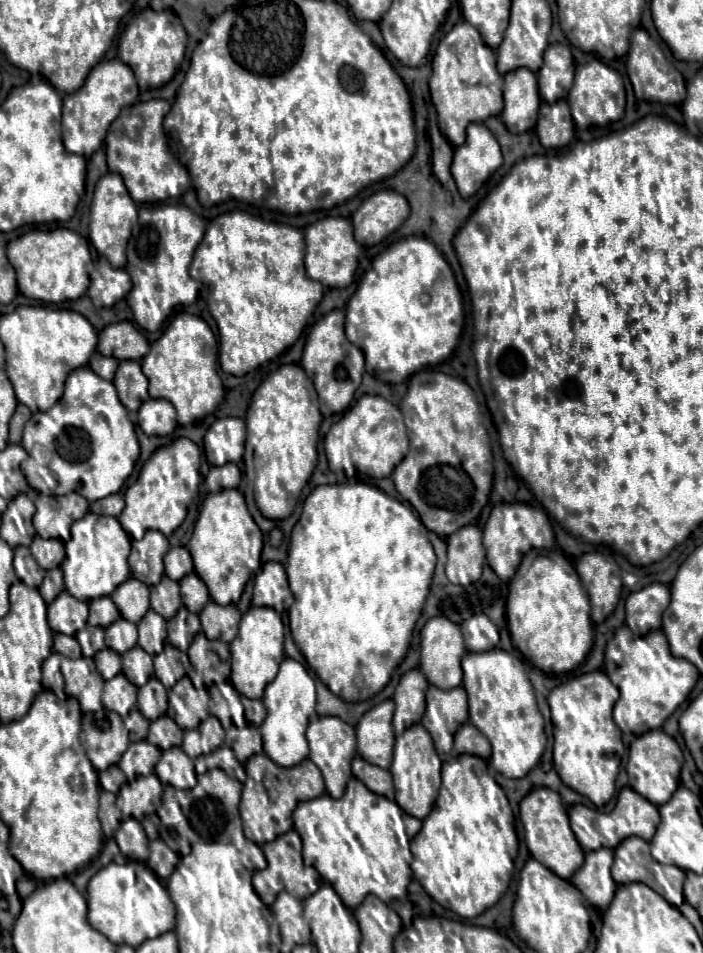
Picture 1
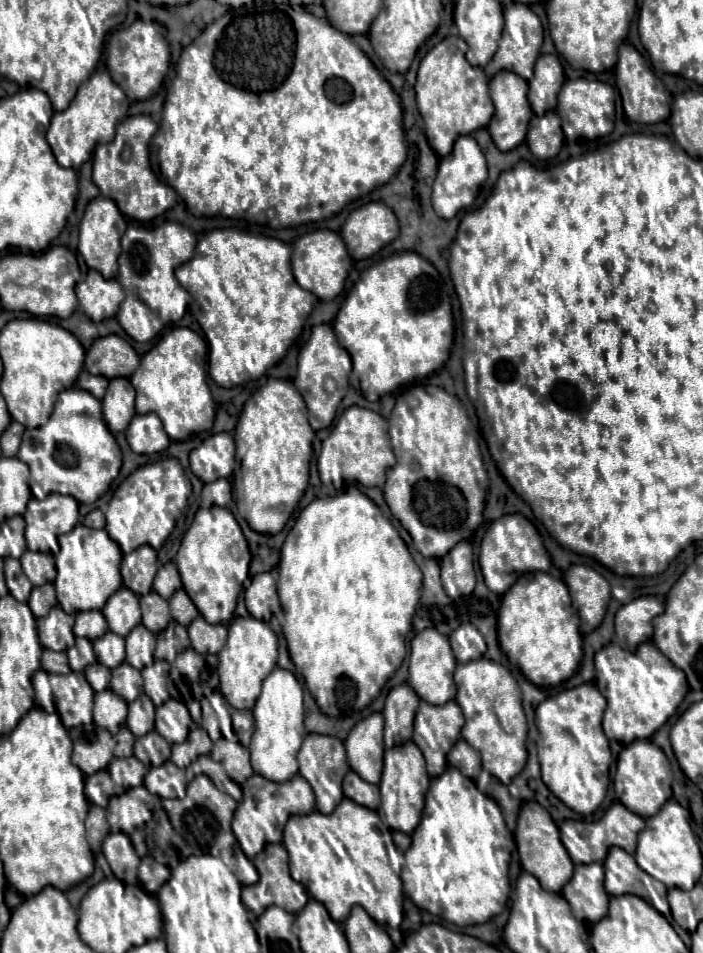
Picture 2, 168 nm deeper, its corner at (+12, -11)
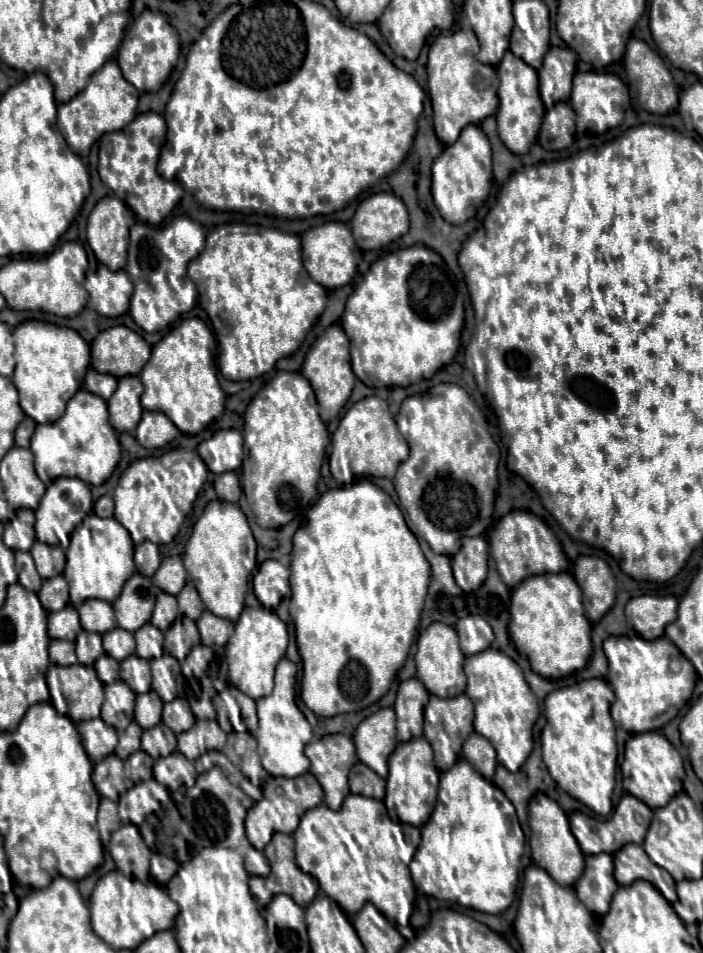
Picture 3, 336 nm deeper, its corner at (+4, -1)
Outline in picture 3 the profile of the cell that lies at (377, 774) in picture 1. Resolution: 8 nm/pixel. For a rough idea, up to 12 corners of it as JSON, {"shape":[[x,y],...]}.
{"shape":[[361,762],[351,768],[351,794],[385,798],[385,780]]}

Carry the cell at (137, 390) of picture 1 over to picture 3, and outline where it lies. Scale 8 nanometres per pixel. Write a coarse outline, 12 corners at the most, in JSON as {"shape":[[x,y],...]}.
{"shape":[[137,376],[119,380],[109,398],[115,432],[135,432],[143,414],[143,384]]}

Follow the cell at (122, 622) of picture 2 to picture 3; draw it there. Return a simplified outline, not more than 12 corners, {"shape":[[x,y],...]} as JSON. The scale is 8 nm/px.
{"shape":[[135,572],[113,602],[117,626],[129,632],[151,620],[159,588]]}

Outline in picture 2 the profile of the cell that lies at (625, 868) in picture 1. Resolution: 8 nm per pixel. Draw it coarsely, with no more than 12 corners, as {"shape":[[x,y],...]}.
{"shape":[[611,848],[605,890],[639,896],[663,916],[669,904],[623,848]]}

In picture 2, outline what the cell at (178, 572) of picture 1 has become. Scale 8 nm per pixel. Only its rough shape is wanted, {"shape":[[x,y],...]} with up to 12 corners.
{"shape":[[173,562],[159,568],[153,590],[171,598],[179,590],[181,578]]}

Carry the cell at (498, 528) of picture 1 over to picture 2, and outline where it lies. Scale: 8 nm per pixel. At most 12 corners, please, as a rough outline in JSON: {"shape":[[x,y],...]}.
{"shape":[[521,514],[493,520],[479,566],[495,594],[523,572],[549,572],[537,528]]}

